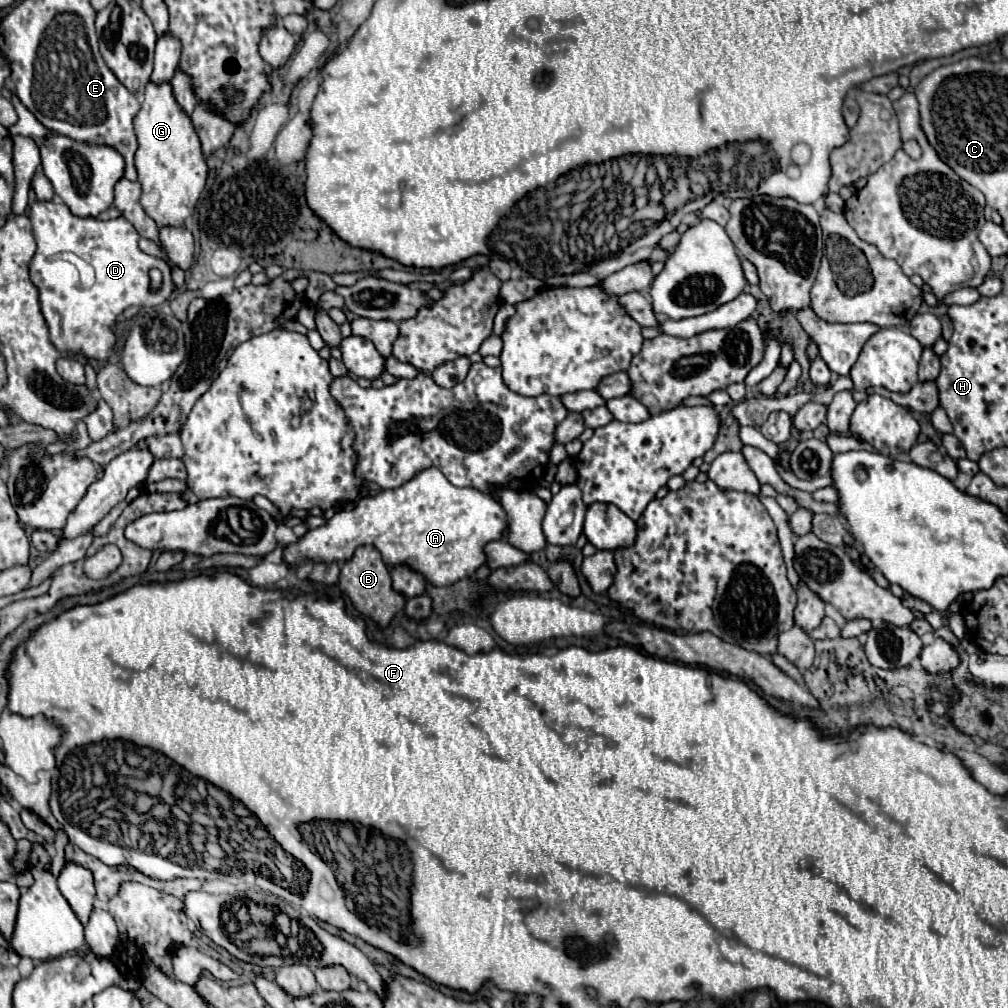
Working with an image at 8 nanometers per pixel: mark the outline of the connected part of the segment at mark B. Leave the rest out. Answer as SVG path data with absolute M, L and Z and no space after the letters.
M361 546L355 550L355 556L351 558L351 562L345 562L341 566L341 576L339 576L339 588L343 594L347 594L353 602L353 606L369 616L381 630L389 626L389 622L393 620L393 616L403 610L405 606L405 598L401 594L397 594L391 588L391 576L389 576L389 568L387 564L381 560L381 554L377 548L373 546Z

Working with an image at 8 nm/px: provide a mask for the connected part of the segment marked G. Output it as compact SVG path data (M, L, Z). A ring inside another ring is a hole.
M153 82L147 84L145 100L133 120L133 128L139 144L135 152L135 166L143 190L141 206L159 228L183 228L185 218L193 214L195 204L205 188L207 164L201 152L199 136L189 116L185 116L185 112L181 112L179 104L173 100L169 82L161 86L155 86Z

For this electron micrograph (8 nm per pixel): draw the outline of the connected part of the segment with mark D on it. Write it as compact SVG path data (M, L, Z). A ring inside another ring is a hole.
M35 202L29 208L29 218L37 242L37 252L29 264L31 282L39 290L39 306L49 328L49 340L59 354L83 356L85 360L99 362L107 360L117 342L113 324L121 312L131 306L159 306L173 294L175 284L169 264L163 258L159 260L139 250L139 234L123 216L103 222L79 218L71 214L65 204ZM65 252L73 252L93 266L95 282L91 286L81 282L75 266L59 260ZM149 268L159 268L163 272L163 286L157 292L149 292Z

